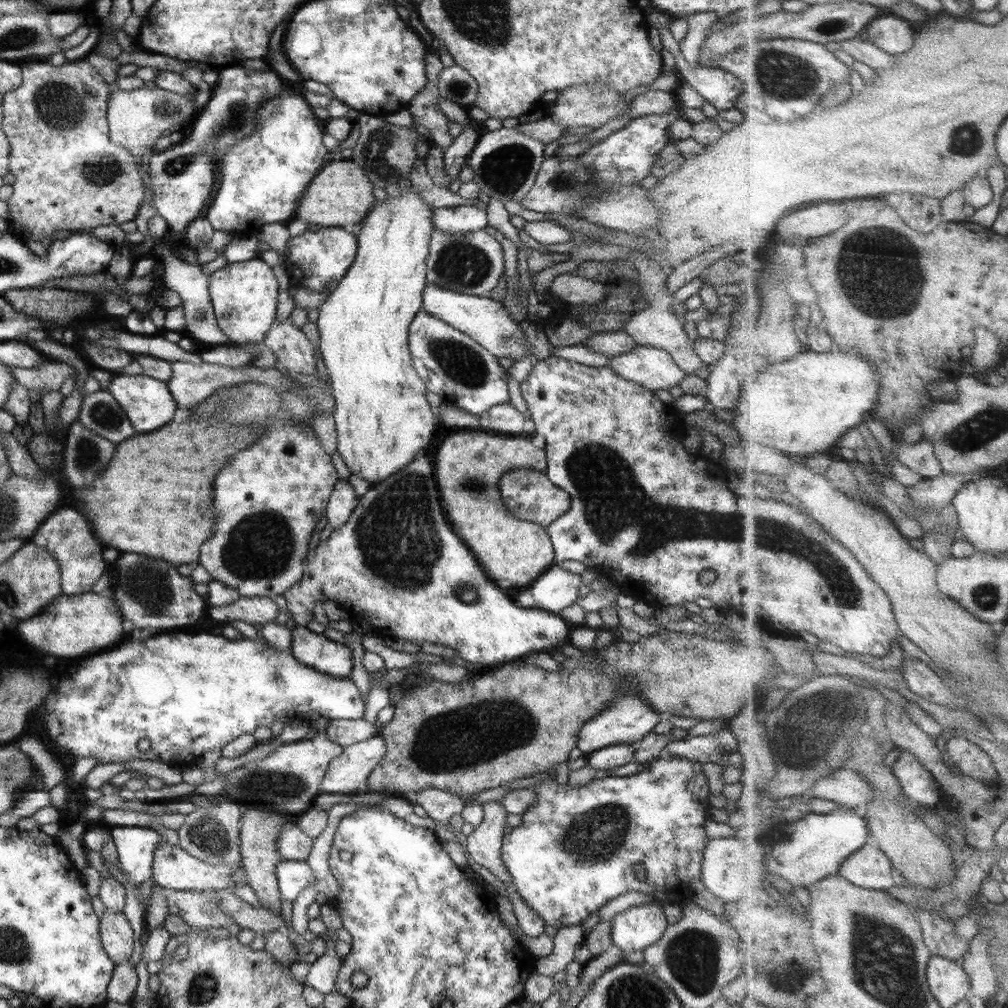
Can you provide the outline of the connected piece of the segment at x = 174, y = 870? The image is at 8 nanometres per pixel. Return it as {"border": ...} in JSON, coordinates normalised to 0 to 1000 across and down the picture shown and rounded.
{"border":[[[165,833],[158,835],[153,844],[151,876],[164,883],[183,884],[216,884],[228,880],[230,867],[234,861],[224,856],[211,858],[185,845],[179,838],[168,837]]]}

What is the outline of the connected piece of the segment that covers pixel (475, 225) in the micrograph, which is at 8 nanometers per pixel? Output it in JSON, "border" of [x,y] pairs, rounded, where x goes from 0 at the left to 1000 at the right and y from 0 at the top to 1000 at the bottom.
{"border":[[[456,203],[430,207],[429,220],[438,230],[464,230],[479,227],[484,220],[482,208]]]}

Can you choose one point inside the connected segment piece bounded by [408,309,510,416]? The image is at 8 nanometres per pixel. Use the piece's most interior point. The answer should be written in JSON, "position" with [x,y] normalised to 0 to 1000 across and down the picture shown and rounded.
{"position":[447,361]}

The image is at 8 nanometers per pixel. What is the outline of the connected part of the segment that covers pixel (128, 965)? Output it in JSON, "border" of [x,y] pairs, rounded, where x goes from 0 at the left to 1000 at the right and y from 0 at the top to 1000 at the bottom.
{"border":[[[130,950],[113,959],[111,970],[106,978],[106,990],[119,996],[131,996],[137,967]]]}

